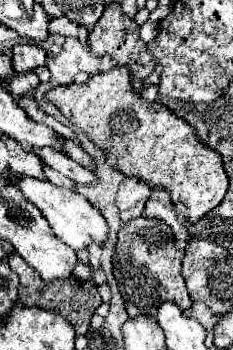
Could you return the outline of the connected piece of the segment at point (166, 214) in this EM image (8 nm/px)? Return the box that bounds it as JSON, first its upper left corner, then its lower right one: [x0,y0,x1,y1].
[144,189,190,247]

